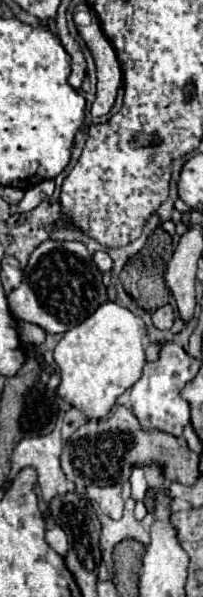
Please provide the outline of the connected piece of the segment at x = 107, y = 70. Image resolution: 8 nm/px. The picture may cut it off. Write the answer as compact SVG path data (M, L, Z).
M92 17L92 23L88 27L78 27L78 33L86 41L86 45L96 61L96 69L98 69L96 101L92 103L90 113L92 113L92 117L102 117L102 115L108 115L114 105L116 91L122 83L122 69L120 69L116 51L110 45L110 41L106 39L106 35L102 33L96 17Z

